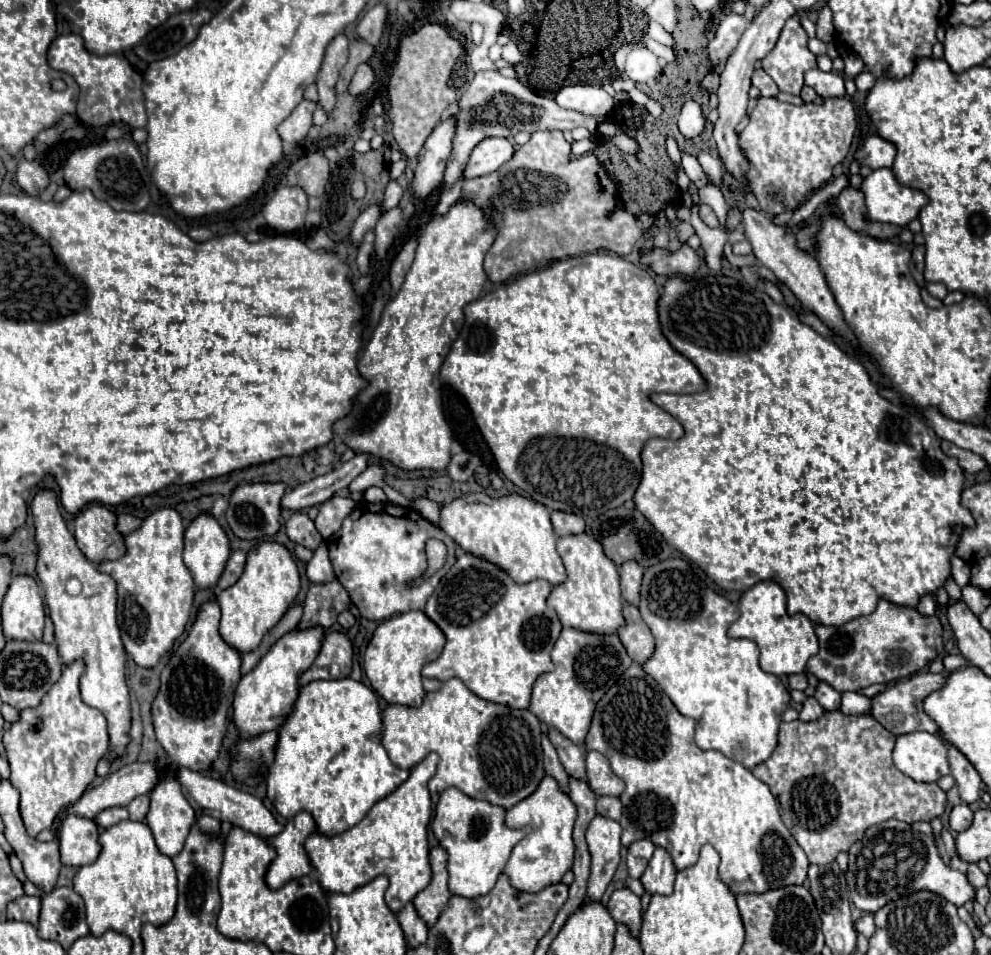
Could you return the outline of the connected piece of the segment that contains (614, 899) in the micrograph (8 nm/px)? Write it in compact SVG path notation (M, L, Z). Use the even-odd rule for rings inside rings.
M623 887L623 889L619 889L611 895L607 909L613 915L615 923L627 925L627 929L633 937L639 935L639 929L641 929L641 903L639 903L637 895L633 895L629 889Z

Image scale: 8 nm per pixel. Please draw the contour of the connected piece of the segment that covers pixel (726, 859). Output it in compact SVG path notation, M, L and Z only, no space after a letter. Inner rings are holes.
M633 663L623 675L621 683L611 687L605 697L597 703L589 735L585 739L587 749L603 753L619 779L625 783L621 795L623 803L623 843L625 847L637 839L649 839L655 847L665 847L669 851L677 871L697 863L703 845L713 845L721 857L719 879L727 885L733 895L771 891L773 887L803 885L807 877L809 859L797 841L783 825L779 815L779 803L771 795L769 787L755 779L753 773L727 759L719 751L701 751L695 745L695 721L683 717L671 699L663 693L657 681L643 671L641 665Z

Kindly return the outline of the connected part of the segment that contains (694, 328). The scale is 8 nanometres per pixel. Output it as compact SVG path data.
M671 275L661 289L657 305L663 335L677 353L687 357L697 367L707 383L701 393L649 395L649 399L671 413L685 431L685 435L677 441L649 439L645 443L641 451L641 483L633 495L635 507L645 515L645 519L649 519L649 523L653 523L655 531L663 535L665 543L699 565L707 573L707 577L721 589L747 591L759 579L781 583L789 599L789 613L795 615L799 611L817 625L843 625L849 619L869 615L875 611L879 599L903 607L915 607L925 593L935 593L947 581L947 577L951 575L949 559L957 543L955 527L973 527L975 521L973 515L959 503L965 477L957 459L947 457L941 451L939 437L935 437L933 433L933 445L929 445L929 449L923 447L923 435L929 433L929 427L921 421L919 415L883 399L877 393L877 385L871 383L861 361L845 353L831 339L825 339L817 331L813 331L809 325L801 323L799 317L785 305L777 305L765 291L761 291L759 287L751 287L743 279L727 275L685 279L681 275Z

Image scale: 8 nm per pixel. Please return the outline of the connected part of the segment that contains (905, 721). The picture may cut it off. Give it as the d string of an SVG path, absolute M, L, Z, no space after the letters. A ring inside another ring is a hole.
M917 673L913 677L905 677L899 679L895 683L891 683L889 687L885 687L881 693L877 693L871 699L871 709L869 713L891 733L895 735L905 735L905 733L915 733L915 731L927 731L927 733L939 733L937 725L925 715L923 711L923 699L941 689L945 685L945 675L935 675L935 673ZM893 711L895 711L895 723L893 723Z

